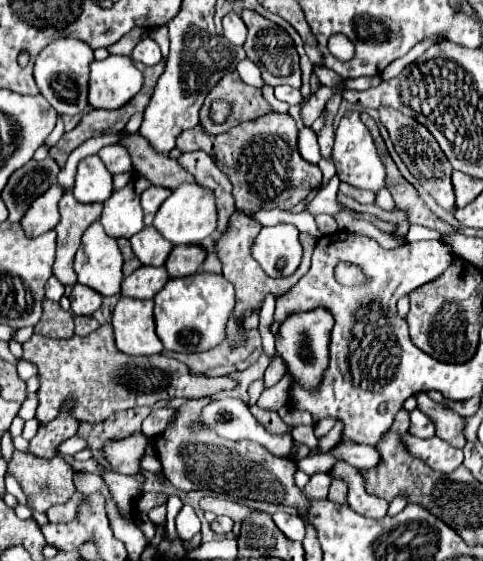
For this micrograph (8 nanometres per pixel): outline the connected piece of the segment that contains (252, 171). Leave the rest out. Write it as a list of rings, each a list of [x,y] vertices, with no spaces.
[[[270,112],[250,122],[242,122],[240,126],[218,136],[208,134],[202,124],[198,124],[192,130],[180,132],[176,138],[176,148],[182,152],[204,150],[210,154],[234,186],[232,194],[236,200],[236,210],[248,216],[262,208],[292,210],[322,182],[320,168],[306,162],[298,154],[298,128],[290,114]]]

